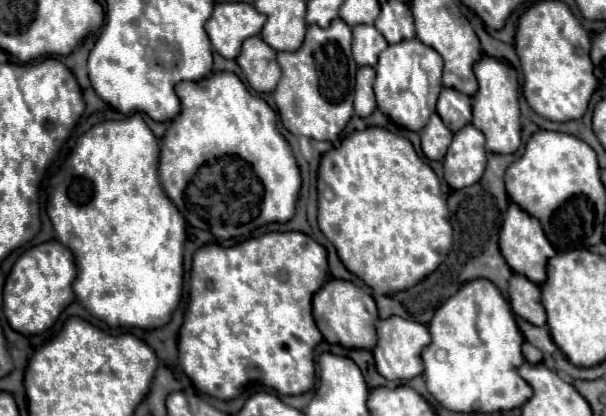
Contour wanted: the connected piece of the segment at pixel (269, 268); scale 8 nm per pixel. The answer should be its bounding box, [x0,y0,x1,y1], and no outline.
[179,232,329,400]

